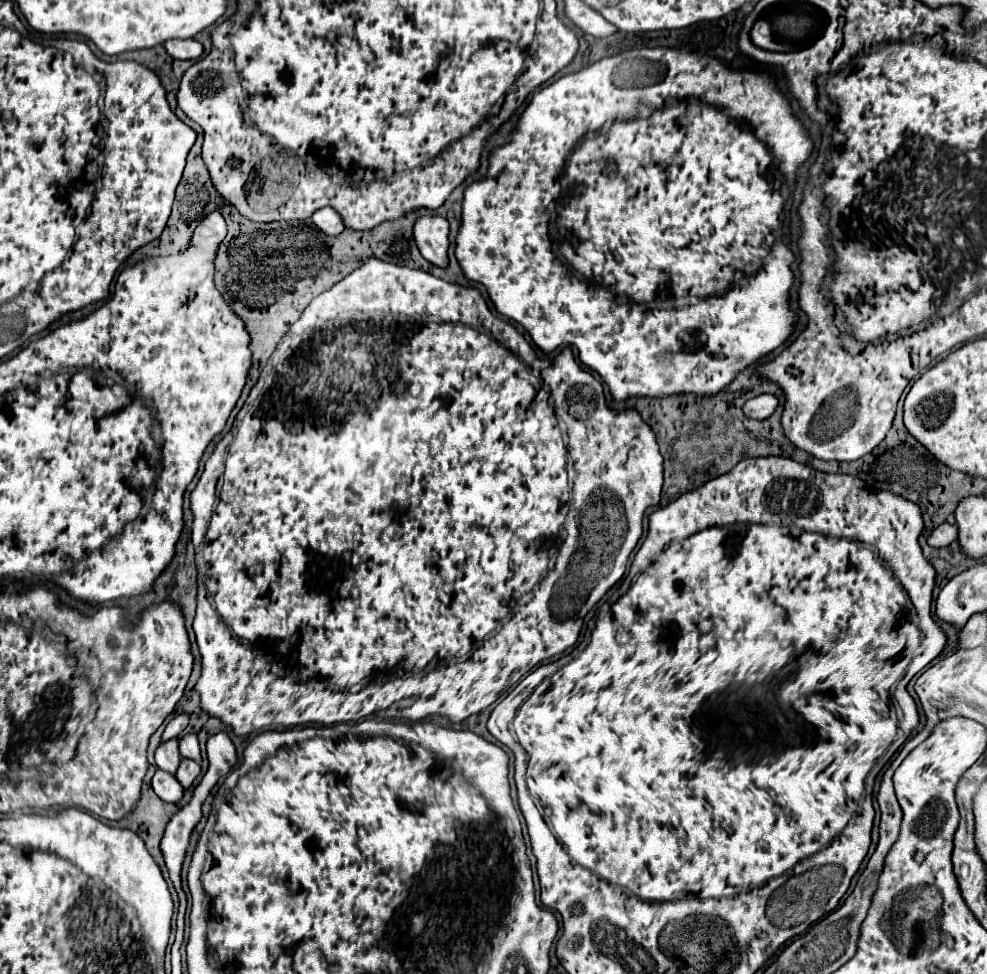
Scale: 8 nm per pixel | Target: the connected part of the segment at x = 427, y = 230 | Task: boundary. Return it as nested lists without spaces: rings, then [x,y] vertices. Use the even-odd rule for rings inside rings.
[[[432,214],[420,216],[414,224],[414,240],[418,244],[420,254],[428,262],[446,268],[446,264],[448,264],[448,258],[446,258],[446,252],[448,252],[448,220],[446,218],[432,216]]]

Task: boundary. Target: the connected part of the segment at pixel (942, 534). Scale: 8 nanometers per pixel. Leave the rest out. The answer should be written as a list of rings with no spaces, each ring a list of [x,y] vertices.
[[[940,524],[938,528],[934,528],[934,532],[928,538],[928,544],[934,548],[942,548],[942,546],[950,546],[954,540],[958,538],[958,528],[956,524]]]

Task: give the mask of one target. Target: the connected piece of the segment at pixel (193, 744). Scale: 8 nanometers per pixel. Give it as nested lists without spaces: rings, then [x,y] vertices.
[[[186,734],[180,738],[180,754],[184,758],[192,758],[192,760],[200,762],[200,748],[198,748],[196,734]]]

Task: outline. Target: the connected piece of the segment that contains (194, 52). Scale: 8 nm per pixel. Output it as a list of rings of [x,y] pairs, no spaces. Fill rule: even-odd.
[[[168,40],[164,48],[172,58],[178,60],[198,60],[204,52],[204,46],[196,40]]]

